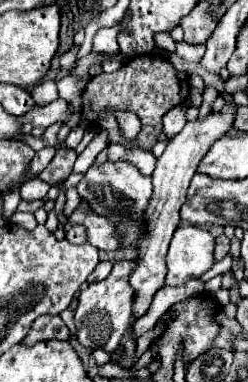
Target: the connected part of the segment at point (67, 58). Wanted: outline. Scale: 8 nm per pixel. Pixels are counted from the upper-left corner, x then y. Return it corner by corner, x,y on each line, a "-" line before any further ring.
74,45
68,52
64,53
60,59
60,72
55,79
55,82
61,80
61,78
65,77
69,71
75,65
77,61
77,53
79,51
80,46

